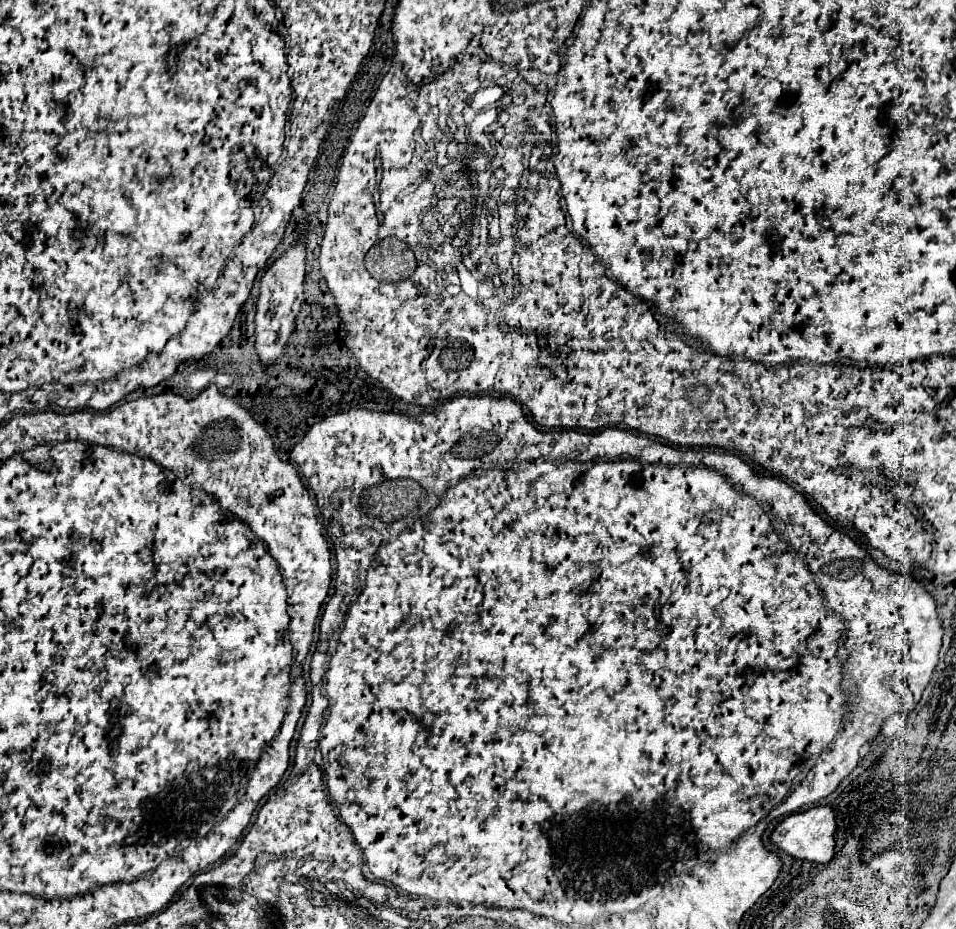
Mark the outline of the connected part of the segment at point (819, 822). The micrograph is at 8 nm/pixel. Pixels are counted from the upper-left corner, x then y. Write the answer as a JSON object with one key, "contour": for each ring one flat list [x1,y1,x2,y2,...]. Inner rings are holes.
{"contour":[[811,807,799,813,793,813,789,817,785,817,777,829,771,835,771,841,785,853,789,853,795,859,807,859,813,863,827,863,833,859,835,855,835,811,831,807]]}

